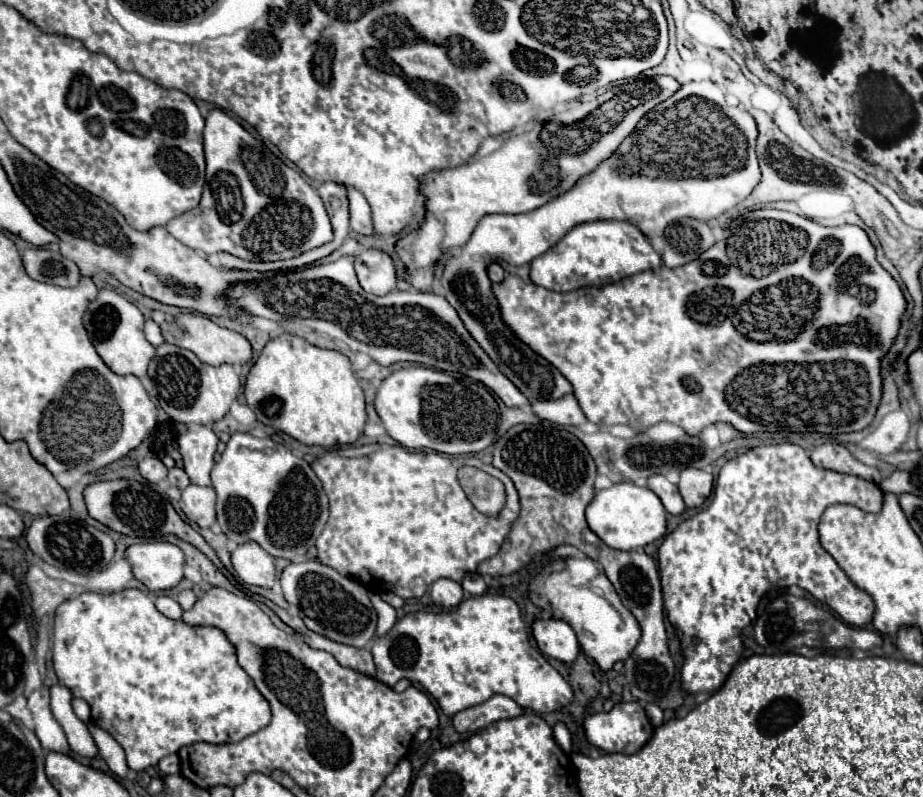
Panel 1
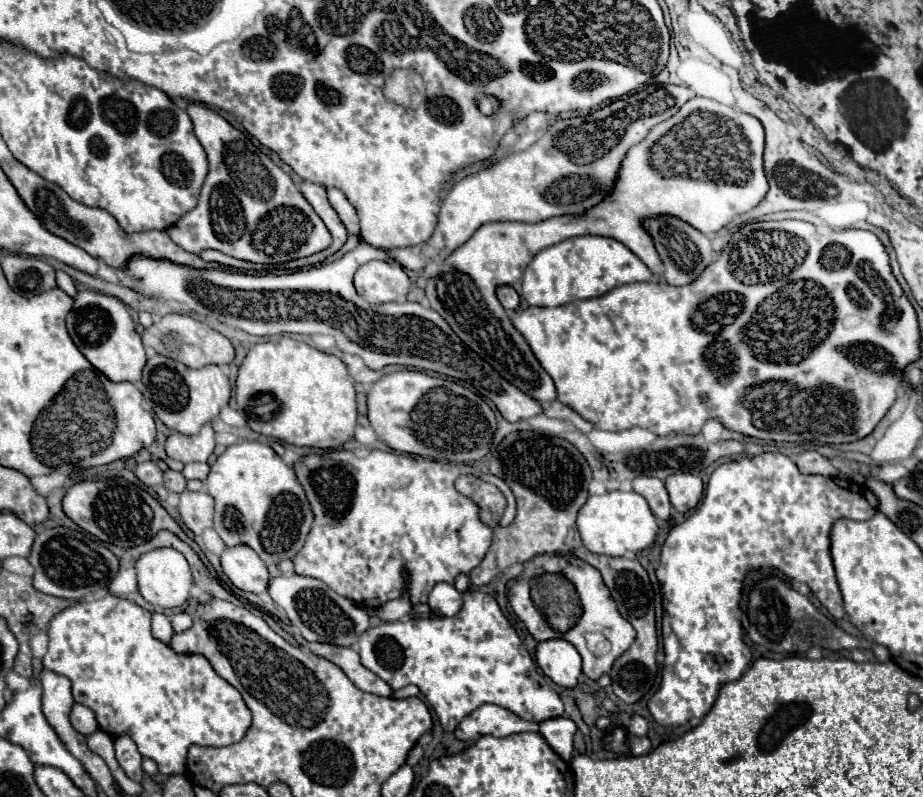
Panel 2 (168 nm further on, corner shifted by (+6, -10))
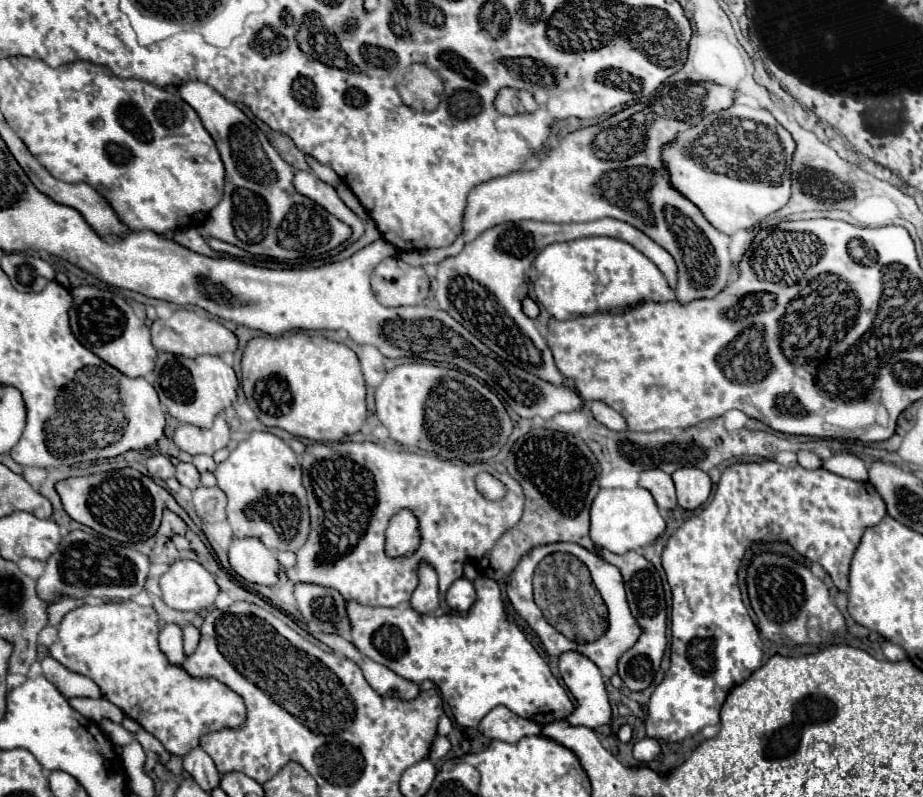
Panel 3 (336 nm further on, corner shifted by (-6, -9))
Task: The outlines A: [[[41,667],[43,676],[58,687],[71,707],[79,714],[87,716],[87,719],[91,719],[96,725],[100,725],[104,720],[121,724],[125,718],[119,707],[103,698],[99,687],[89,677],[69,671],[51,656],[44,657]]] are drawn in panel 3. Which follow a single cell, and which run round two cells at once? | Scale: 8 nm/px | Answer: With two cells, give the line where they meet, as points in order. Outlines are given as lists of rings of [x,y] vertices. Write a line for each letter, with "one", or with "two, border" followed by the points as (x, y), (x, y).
A: two, border (101, 696), (72, 697), (68, 699)

